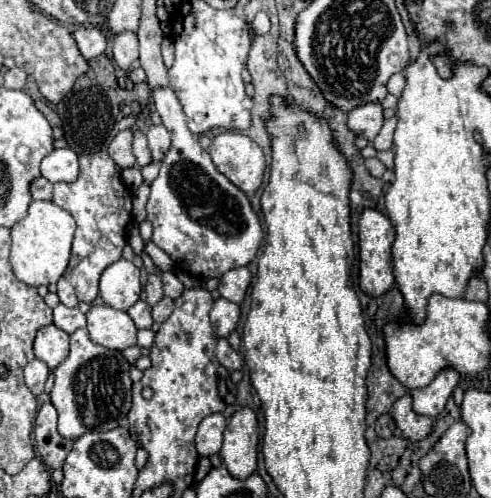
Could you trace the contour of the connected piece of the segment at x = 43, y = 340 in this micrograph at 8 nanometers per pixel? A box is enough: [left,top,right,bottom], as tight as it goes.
[34,324,68,370]

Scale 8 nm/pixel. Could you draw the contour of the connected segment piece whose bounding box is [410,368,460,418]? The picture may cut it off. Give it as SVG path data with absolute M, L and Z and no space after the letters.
M446 368L446 370L438 372L438 376L426 388L418 388L418 390L410 392L412 410L416 414L436 418L444 410L446 400L450 398L458 380L460 380L460 374L452 368Z

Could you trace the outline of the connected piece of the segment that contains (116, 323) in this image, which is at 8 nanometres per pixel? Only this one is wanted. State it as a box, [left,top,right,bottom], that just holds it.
[86,304,136,350]

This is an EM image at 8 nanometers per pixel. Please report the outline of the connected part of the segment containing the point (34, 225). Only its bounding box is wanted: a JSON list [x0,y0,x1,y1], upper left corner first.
[10,200,76,286]

